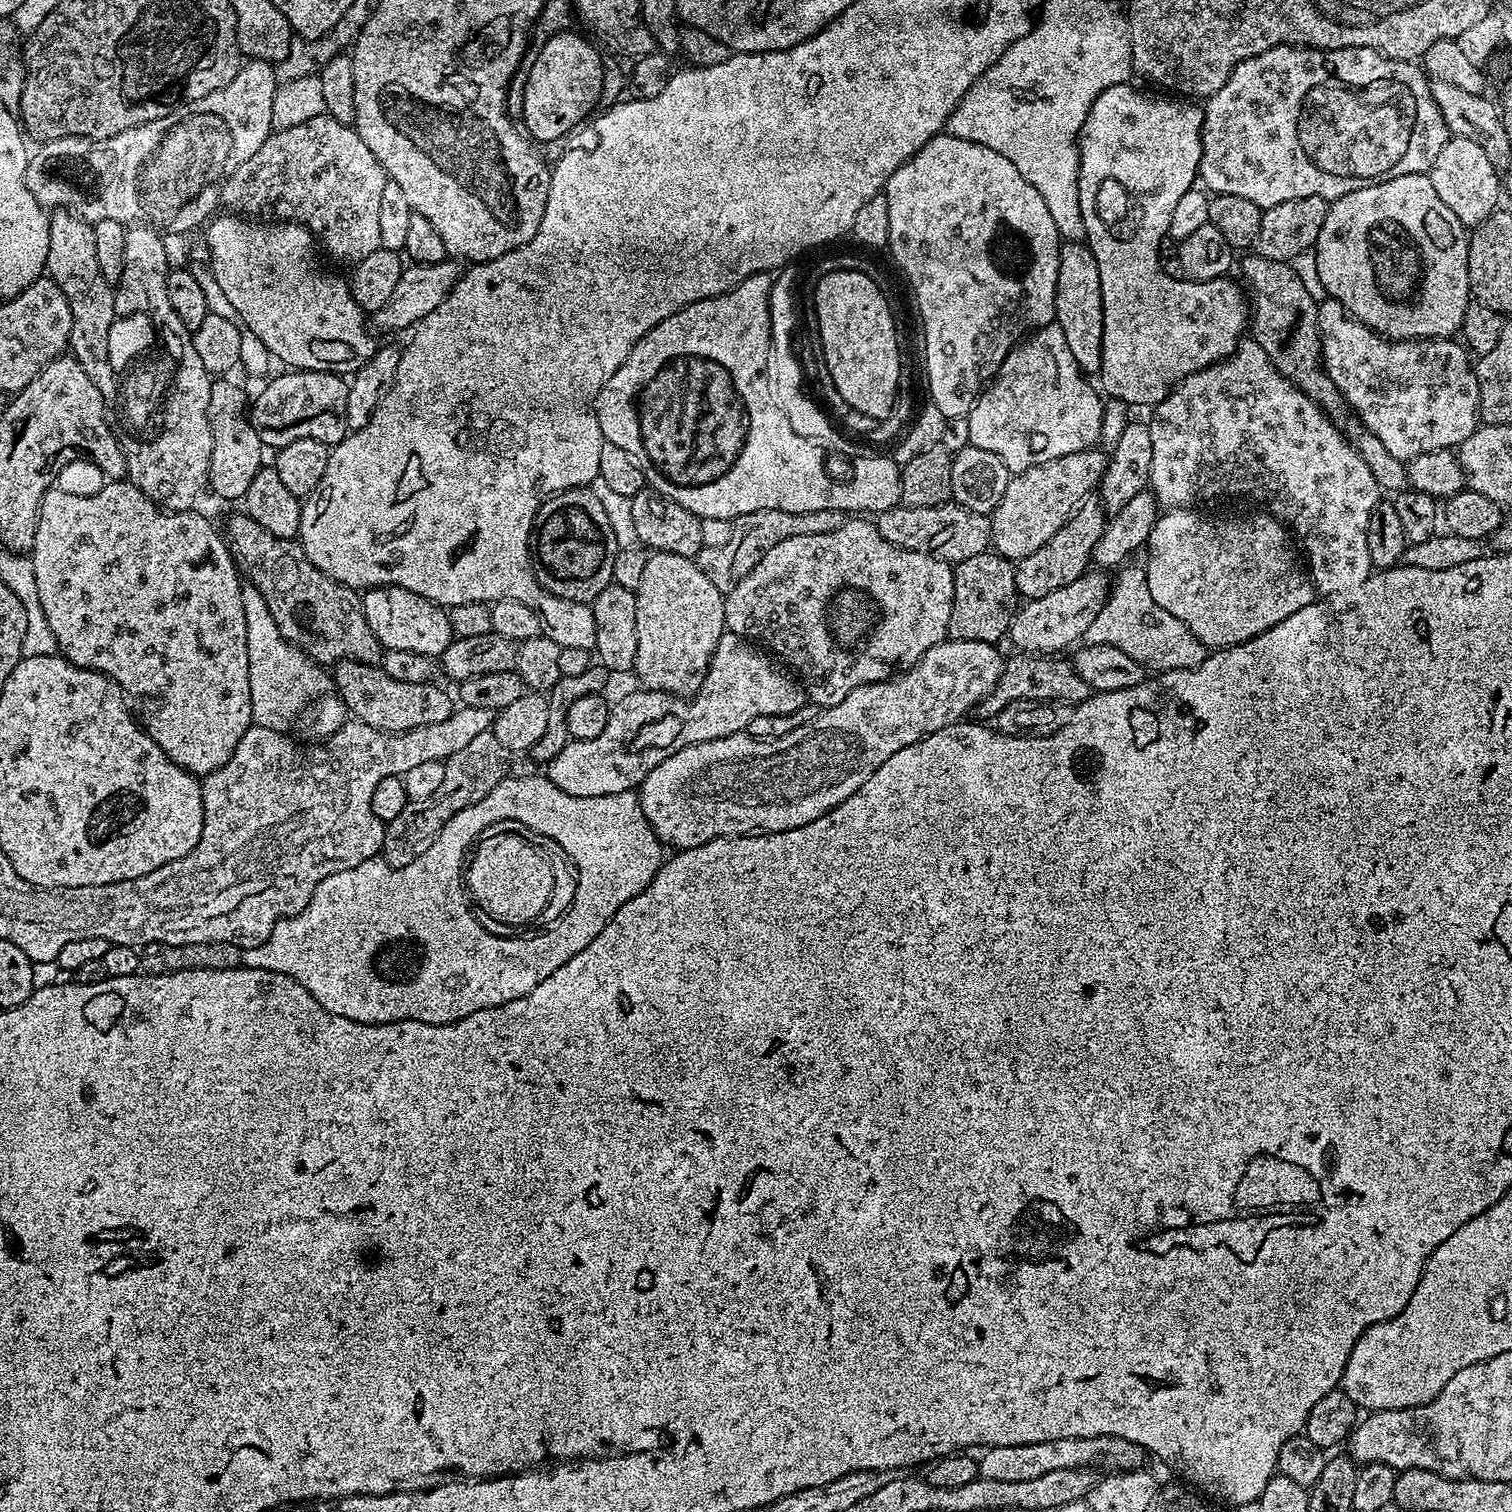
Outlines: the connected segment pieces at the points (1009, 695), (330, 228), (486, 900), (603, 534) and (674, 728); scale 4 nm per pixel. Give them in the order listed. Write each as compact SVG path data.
M1016 654L1013 660L1009 659L1004 666L1004 672L998 678L994 690L986 694L980 703L976 705L974 712L981 721L995 721L997 714L1010 702L1019 700L1063 700L1073 706L1087 700L1090 689L1082 678L1078 678L1078 672L1067 660L1060 660L1056 656L1042 656L1039 654Z
M327 114L310 118L298 126L281 128L262 142L254 158L246 158L234 174L230 174L220 184L220 204L229 213L245 218L263 218L272 222L291 222L309 228L319 247L324 248L336 260L355 266L381 248L382 233L378 214L382 203L382 190L386 190L388 176L384 168L370 154L370 146L362 142L352 124L338 122L338 118Z
M494 822L482 830L470 849L466 867L462 872L464 896L468 899L470 914L490 934L518 938L532 933L560 928L560 917L572 904L576 893L576 870L572 867L562 846L526 826L522 822Z
M587 487L567 488L564 492L558 492L554 496L548 497L541 504L536 521L532 523L532 542L530 551L532 553L532 568L536 572L538 582L550 594L554 594L558 598L566 598L570 602L582 602L591 605L592 601L598 598L598 594L602 594L602 590L606 590L606 586L613 583L612 575L614 574L614 558L616 557L616 549L618 545L614 538L614 530L610 526L610 518L606 518L606 510L602 506L602 502L598 502L598 498Z
M727 630L714 650L708 672L695 696L685 698L671 696L669 692L639 691L628 692L617 704L611 705L612 713L606 722L606 730L602 730L598 738L569 739L568 744L558 750L556 757L547 761L548 781L558 786L558 790L574 794L578 798L630 792L639 789L646 774L650 774L654 766L666 762L670 754L678 754L678 750L691 744L710 742L714 738L726 738L736 732L744 732L750 722L754 722L754 718L762 718L762 714L794 714L794 710L803 708L806 703L804 685L799 679L789 675L767 651L761 650L753 641Z

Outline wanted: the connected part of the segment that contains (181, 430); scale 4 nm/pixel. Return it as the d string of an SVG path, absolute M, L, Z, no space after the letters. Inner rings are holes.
M192 339L185 341L184 353L187 362L181 365L183 371L180 372L176 389L170 392L172 398L168 403L166 426L162 426L161 432L151 439L132 438L124 444L127 479L138 486L142 494L170 512L186 512L197 507L196 499L208 483L212 449L208 407L213 377L206 366L202 366L202 358L198 358Z

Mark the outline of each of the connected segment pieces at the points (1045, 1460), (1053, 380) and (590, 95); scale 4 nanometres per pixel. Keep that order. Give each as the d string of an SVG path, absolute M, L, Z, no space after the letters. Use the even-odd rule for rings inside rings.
M1098 1436L1092 1438L1058 1438L1050 1442L1030 1442L1026 1446L994 1446L984 1448L978 1456L980 1475L997 1482L1032 1481L1053 1470L1074 1470L1092 1468L1103 1460L1109 1460L1118 1472L1130 1472L1145 1467L1146 1453L1134 1442L1117 1436Z
M1053 322L1045 328L1035 329L1010 350L1000 371L980 393L975 406L968 413L971 447L998 454L998 458L1002 458L1012 474L1024 472L1035 464L1050 462L1050 458L1085 452L1100 440L1105 406L1105 401L1100 400L1101 393L1095 387L1092 389L1088 380L1089 377L1080 371L1080 364L1074 362L1074 354L1070 354L1066 334L1062 334L1059 326Z
M576 30L558 32L542 46L537 60L528 65L521 117L523 131L533 141L568 136L597 111L596 103L604 92L604 64L596 53L597 45L584 36L579 36Z

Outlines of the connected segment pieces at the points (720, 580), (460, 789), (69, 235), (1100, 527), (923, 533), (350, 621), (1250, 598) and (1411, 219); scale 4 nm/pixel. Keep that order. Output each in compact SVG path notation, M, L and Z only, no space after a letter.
M758 510L745 516L737 516L731 521L732 537L721 542L717 548L705 546L694 558L698 570L718 586L718 590L727 594L762 562L762 554L770 550L770 546L778 546L786 538L794 538L798 534L830 534L830 530L838 530L845 522L845 513L838 510L814 510L813 512L787 512L786 510Z
M489 730L478 734L478 738L473 738L463 750L458 750L458 754L443 761L445 773L438 790L424 801L409 799L406 810L402 810L398 818L387 821L384 829L383 860L391 868L401 868L410 866L414 858L422 858L422 854L426 854L426 850L434 846L434 838L442 834L446 822L450 822L450 818L454 818L458 810L466 810L466 806L474 806L474 802L486 798L486 794L490 794L490 790L494 790L494 786L498 786L498 782L502 782L509 775L508 760L510 754Z
M57 208L49 215L50 250L48 251L47 275L66 294L66 302L70 302L70 338L68 348L71 355L86 370L89 378L96 383L105 398L117 395L118 384L112 381L114 371L107 360L107 334L110 326L117 318L115 312L116 293L113 285L102 278L102 270L98 270L98 257L94 246L94 230L88 221L75 216L67 208Z
M1089 498L1080 503L1080 507L1072 513L1072 517L1046 542L1046 546L1038 546L1034 554L1016 564L1016 591L1025 601L1042 598L1053 590L1062 590L1062 586L1070 586L1079 576L1089 571L1092 564L1092 551L1102 538L1106 523L1106 509L1099 499Z
M949 502L940 506L897 506L879 513L874 520L878 534L899 548L914 550L918 554L930 554L953 566L961 564L974 554L989 551L992 542L992 517L983 512L963 508Z
M239 515L228 520L227 543L247 579L266 598L278 630L321 666L334 666L339 660L379 665L386 650L366 622L361 593L318 570L306 558L299 539L278 538L270 530L262 530L254 518Z
M1195 507L1170 508L1157 515L1150 530L1146 545L1150 598L1154 598L1162 610L1170 610L1178 622L1186 622L1190 634L1194 634L1194 638L1202 641L1209 650L1246 642L1270 630L1270 626L1278 626L1278 622L1290 618L1294 610L1302 610L1302 606L1310 606L1317 599L1312 577L1294 547L1289 529L1275 516L1263 515L1232 516L1215 524Z
M1406 174L1390 178L1390 182L1382 182L1378 186L1366 186L1362 190L1354 190L1342 198L1331 201L1328 205L1326 222L1322 222L1322 234L1316 239L1316 261L1318 262L1318 278L1322 278L1325 293L1331 299L1342 302L1342 306L1358 322L1367 328L1372 328L1379 336L1388 340L1435 340L1437 338L1452 338L1462 329L1462 318L1466 314L1466 306L1470 302L1470 278L1468 277L1468 241L1469 229L1438 198L1434 191L1434 182L1430 182L1427 174Z

